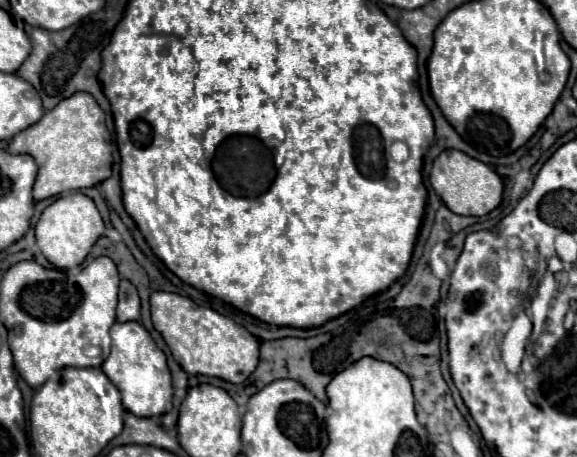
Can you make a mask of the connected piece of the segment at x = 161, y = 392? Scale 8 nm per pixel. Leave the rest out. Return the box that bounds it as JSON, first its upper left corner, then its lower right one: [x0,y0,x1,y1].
[102,321,172,417]

